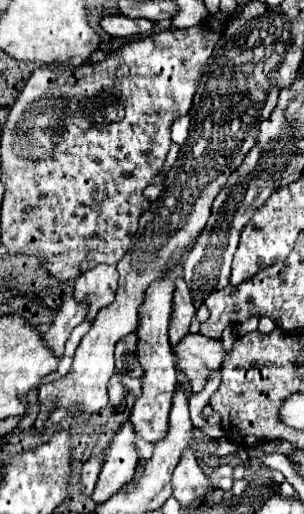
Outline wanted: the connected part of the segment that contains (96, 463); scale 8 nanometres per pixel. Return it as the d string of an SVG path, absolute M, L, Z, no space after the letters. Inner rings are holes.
M98 454L98 456L92 456L88 462L84 462L84 466L82 466L82 482L80 482L80 486L82 486L82 492L84 494L92 494L92 490L94 490L94 484L96 484L96 480L98 480L98 472L100 472L100 468L102 468L102 460L106 460L106 454Z

